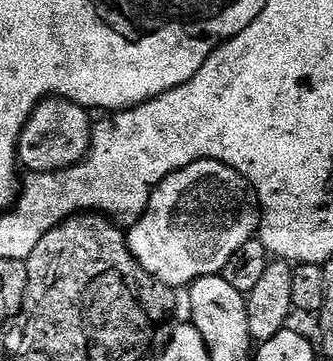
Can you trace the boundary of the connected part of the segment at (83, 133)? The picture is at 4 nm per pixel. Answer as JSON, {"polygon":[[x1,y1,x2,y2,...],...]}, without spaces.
{"polygon":[[54,97,44,99,33,109,29,121,23,127,19,138,18,162,23,163,31,173,49,173,50,171,64,171,87,156,91,147,91,128,93,119,90,119,88,108,78,107,68,99]]}

